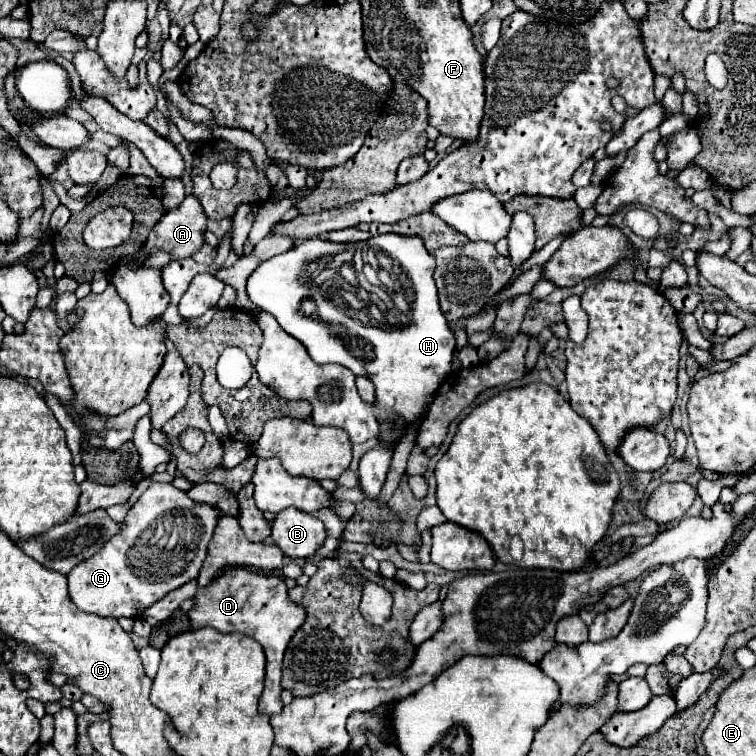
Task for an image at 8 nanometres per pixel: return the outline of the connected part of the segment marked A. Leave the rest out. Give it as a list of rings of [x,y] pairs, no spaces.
[[[191,194],[185,196],[183,206],[167,210],[159,222],[151,228],[143,250],[147,254],[155,250],[165,250],[173,260],[193,256],[205,242],[203,234],[207,232],[207,216],[199,200]]]

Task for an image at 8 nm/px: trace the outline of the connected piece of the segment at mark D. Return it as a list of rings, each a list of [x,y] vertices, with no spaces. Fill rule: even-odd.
[[[227,568],[211,586],[199,588],[193,596],[195,606],[187,612],[191,620],[191,628],[199,630],[211,626],[219,632],[241,632],[255,638],[265,650],[265,688],[259,698],[259,712],[273,716],[279,714],[281,704],[281,660],[291,636],[303,626],[307,612],[303,606],[289,600],[289,588],[285,580],[277,574],[259,574],[247,568]]]

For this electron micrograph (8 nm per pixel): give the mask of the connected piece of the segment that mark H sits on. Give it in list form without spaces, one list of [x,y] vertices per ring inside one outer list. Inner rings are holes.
[[[383,234],[369,238],[367,244],[399,264],[399,286],[393,290],[383,288],[387,294],[385,310],[375,324],[371,322],[365,326],[355,322],[355,318],[343,314],[343,310],[327,300],[323,290],[311,286],[311,282],[303,278],[307,262],[315,262],[315,258],[325,258],[327,254],[342,253],[348,248],[346,244],[333,244],[321,238],[303,240],[291,250],[261,262],[247,280],[247,294],[263,312],[273,314],[287,334],[297,338],[317,364],[341,364],[355,376],[367,376],[373,380],[373,414],[379,422],[377,438],[385,446],[395,446],[413,422],[425,418],[435,392],[451,372],[457,340],[439,310],[437,286],[433,280],[435,258],[425,250],[423,240],[419,236],[407,238],[399,234]],[[303,300],[315,302],[313,314],[303,314]],[[399,418],[405,422],[403,426],[397,424]]]

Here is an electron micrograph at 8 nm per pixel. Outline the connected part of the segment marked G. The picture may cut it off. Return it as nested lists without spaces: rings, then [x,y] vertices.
[[[149,484],[149,488],[141,494],[137,504],[127,512],[123,526],[115,538],[109,538],[99,554],[87,558],[77,564],[69,574],[69,598],[73,604],[85,612],[109,618],[141,618],[143,612],[165,598],[169,592],[179,586],[195,580],[199,576],[199,568],[207,556],[207,546],[211,534],[215,532],[215,522],[219,520],[219,510],[211,504],[191,500],[183,490],[171,484]]]

